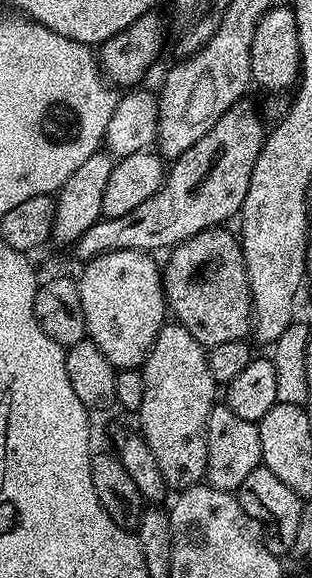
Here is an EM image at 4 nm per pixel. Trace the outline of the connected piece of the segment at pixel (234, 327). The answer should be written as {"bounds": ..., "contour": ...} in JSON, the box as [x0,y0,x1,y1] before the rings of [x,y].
{"bounds":[163,229,251,346],"contour":[[[203,229],[172,249],[169,261],[163,264],[165,302],[172,319],[206,346],[244,340],[251,332],[251,301],[241,241],[227,229]]]}

